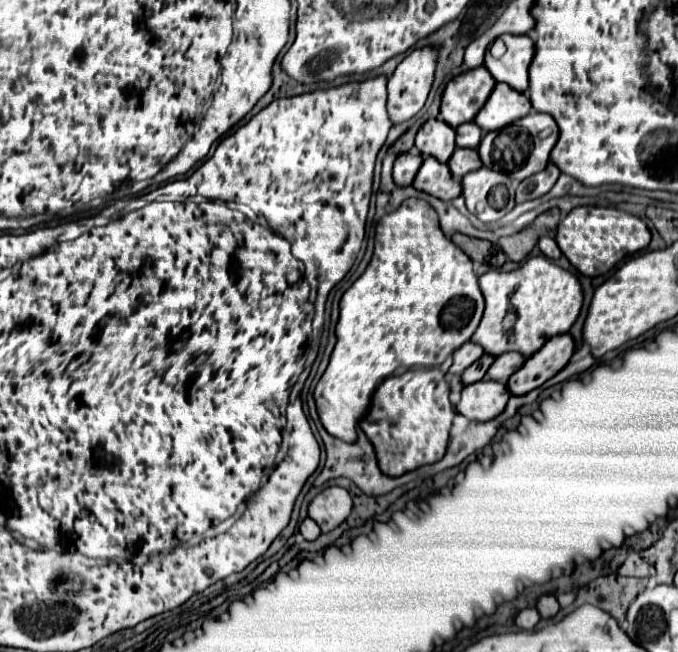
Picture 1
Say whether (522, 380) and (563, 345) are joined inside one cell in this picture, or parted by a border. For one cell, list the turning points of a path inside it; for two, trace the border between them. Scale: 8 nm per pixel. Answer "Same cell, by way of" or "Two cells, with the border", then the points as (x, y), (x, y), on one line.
Same cell, by way of (538, 362)

